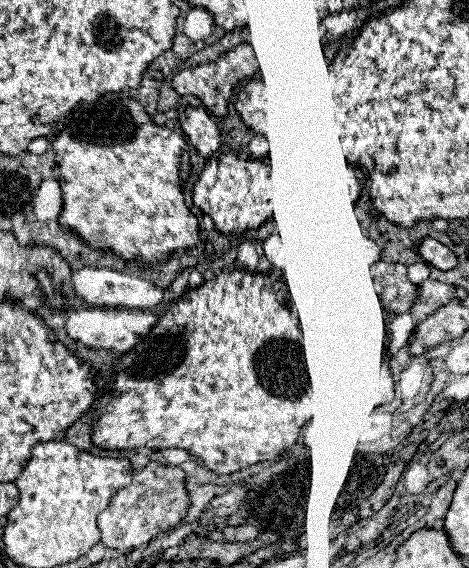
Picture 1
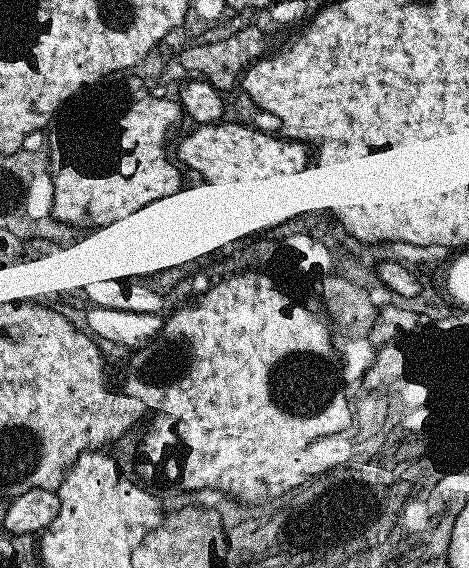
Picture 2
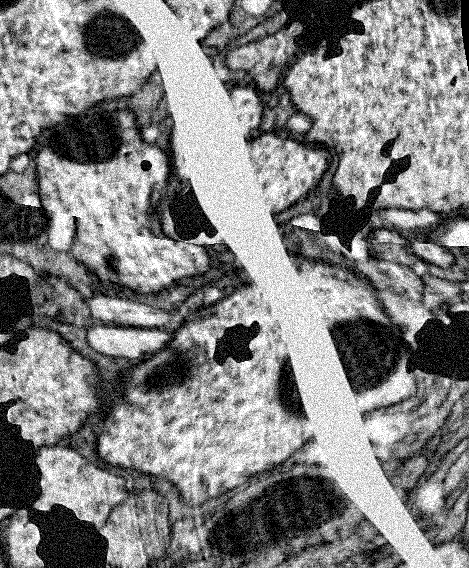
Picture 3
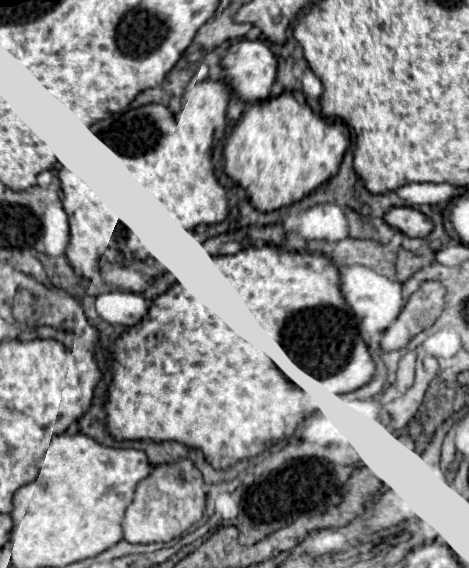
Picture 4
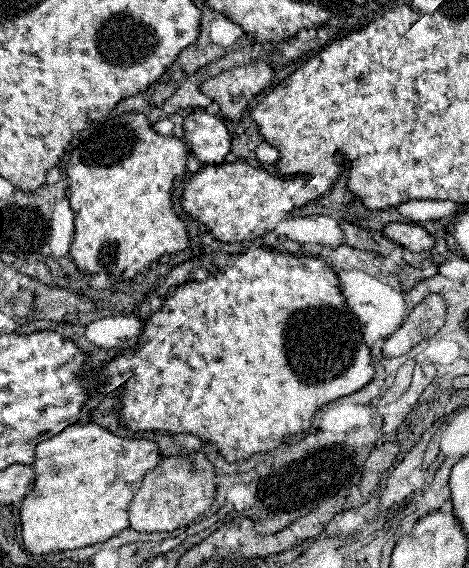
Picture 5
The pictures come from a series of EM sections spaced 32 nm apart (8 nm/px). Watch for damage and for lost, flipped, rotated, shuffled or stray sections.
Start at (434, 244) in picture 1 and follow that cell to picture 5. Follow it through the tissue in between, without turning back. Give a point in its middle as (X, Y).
(409, 235)

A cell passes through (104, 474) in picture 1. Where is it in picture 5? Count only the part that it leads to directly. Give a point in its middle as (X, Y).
(85, 478)

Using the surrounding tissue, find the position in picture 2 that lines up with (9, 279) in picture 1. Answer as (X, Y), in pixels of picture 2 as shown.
(11, 261)

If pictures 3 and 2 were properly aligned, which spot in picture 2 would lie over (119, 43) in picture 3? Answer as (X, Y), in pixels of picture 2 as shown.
(121, 18)

